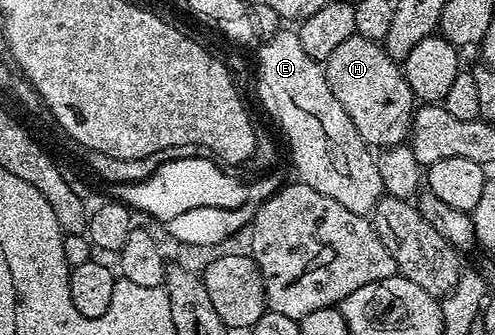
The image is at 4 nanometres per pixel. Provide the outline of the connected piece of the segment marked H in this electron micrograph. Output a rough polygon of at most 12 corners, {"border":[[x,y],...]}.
{"border":[[356,35],[323,68],[366,145],[400,145],[415,98],[402,66]]}

